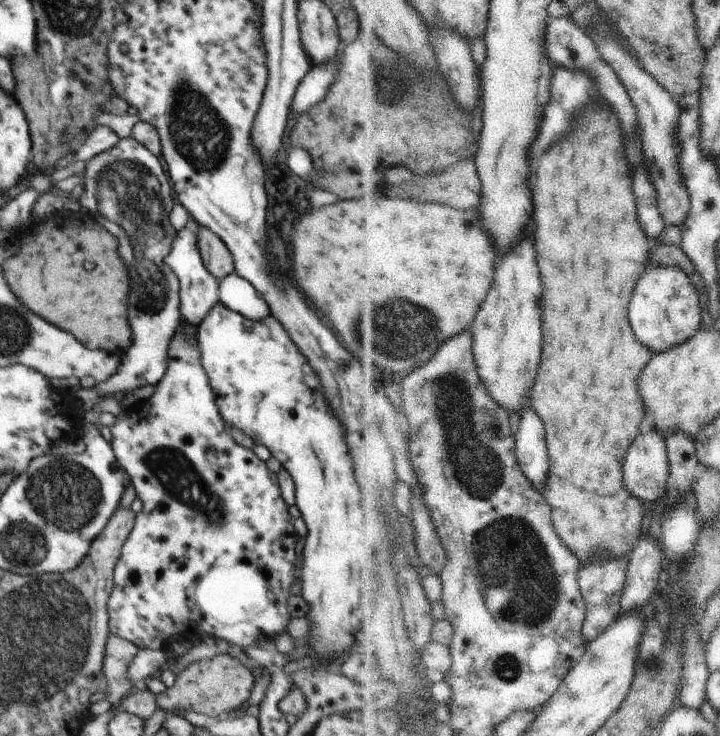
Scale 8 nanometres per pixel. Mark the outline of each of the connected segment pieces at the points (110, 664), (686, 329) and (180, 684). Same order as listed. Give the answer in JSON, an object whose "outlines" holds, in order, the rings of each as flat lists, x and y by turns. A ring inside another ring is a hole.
{"outlines":[[[110,633,106,641,103,658,103,673,106,677,106,700,116,705,126,695,130,694,134,682,126,678,128,668,139,648,133,643]],[[648,267,646,274,642,276,642,282,638,282,638,290,634,292,634,306,630,312,638,338,642,338,646,346,660,354,690,342,703,326,698,290,692,278,680,267]],[[221,654,182,668,175,676,173,687,156,695,157,708,162,708,166,713,183,710,210,718,227,716,240,708,244,700,248,700,255,681,250,668,246,668,238,658,232,658,230,654]]]}

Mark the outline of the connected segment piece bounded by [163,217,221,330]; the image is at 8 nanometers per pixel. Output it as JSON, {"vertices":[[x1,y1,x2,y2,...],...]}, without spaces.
{"vertices":[[190,217,190,220,186,222,186,226,182,230,174,231,175,237,172,246,170,246,170,254,163,260,164,264,168,264,172,268,172,272,176,274,180,284,181,324,179,328,182,328,182,326,194,326,196,330,198,330,200,322,206,318,206,314,210,312,210,309,221,302,219,281,206,270,198,250,196,242,198,226,199,224,194,220,194,217]]}

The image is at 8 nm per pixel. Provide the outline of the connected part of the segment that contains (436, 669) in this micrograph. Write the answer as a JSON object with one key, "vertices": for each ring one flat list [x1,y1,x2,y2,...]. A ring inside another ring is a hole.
{"vertices":[[433,639,421,653,427,666,425,678,432,684,446,681,455,661,451,646]]}

